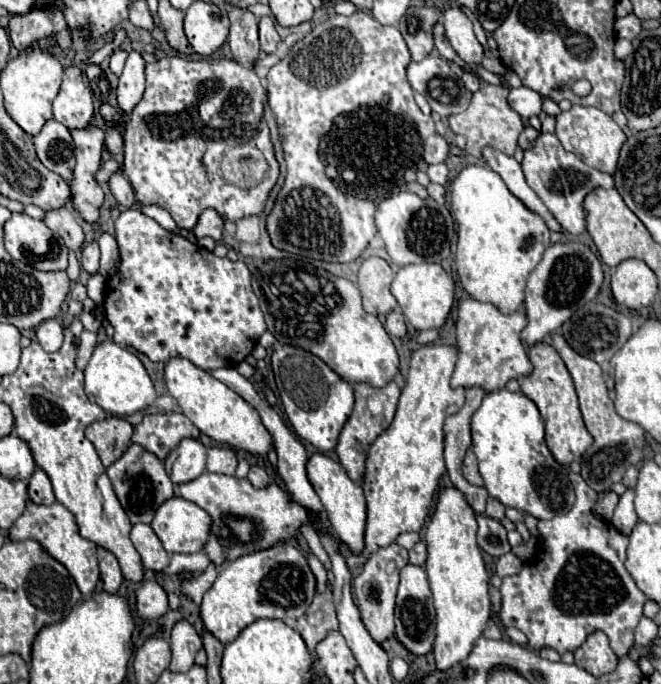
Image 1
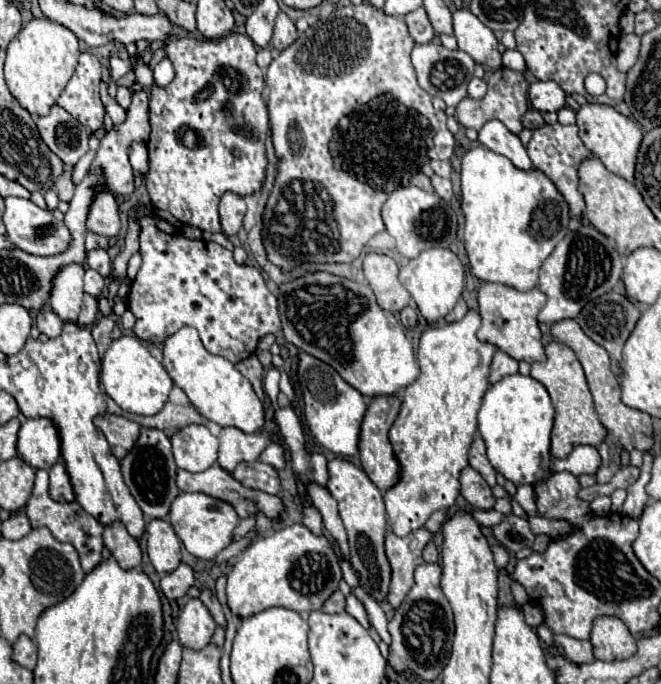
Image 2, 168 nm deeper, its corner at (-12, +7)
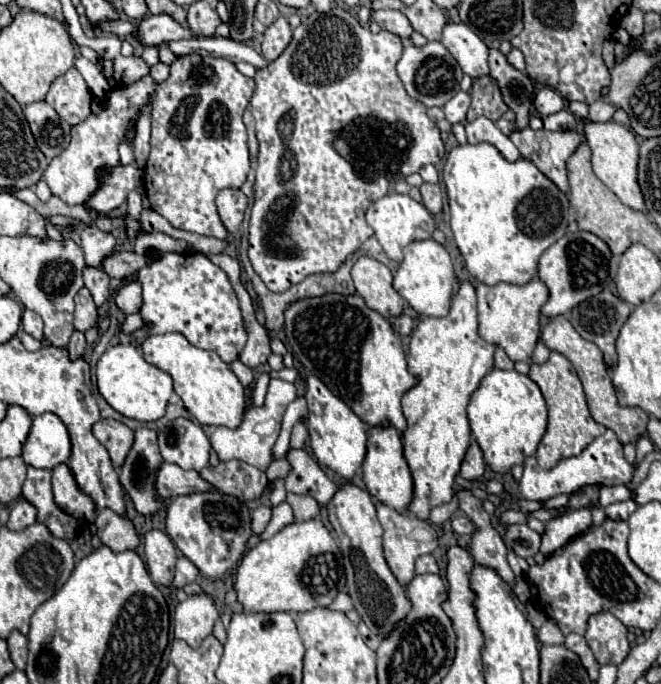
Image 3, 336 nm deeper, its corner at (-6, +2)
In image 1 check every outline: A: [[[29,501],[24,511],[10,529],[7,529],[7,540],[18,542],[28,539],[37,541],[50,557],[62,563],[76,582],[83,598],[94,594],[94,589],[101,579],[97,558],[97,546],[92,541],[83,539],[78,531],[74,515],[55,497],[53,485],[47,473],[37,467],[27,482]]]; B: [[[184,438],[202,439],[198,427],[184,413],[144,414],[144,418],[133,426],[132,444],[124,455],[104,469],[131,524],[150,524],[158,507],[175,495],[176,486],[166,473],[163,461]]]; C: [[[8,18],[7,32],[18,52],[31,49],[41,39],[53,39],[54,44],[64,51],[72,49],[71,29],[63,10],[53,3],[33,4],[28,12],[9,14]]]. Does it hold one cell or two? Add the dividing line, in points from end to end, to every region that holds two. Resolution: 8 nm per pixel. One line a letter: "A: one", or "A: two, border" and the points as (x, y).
A: two, border (29, 500), (40, 504), (52, 504), (57, 500)
B: two, border (132, 444), (139, 444), (149, 453), (153, 453), (162, 462)
C: one

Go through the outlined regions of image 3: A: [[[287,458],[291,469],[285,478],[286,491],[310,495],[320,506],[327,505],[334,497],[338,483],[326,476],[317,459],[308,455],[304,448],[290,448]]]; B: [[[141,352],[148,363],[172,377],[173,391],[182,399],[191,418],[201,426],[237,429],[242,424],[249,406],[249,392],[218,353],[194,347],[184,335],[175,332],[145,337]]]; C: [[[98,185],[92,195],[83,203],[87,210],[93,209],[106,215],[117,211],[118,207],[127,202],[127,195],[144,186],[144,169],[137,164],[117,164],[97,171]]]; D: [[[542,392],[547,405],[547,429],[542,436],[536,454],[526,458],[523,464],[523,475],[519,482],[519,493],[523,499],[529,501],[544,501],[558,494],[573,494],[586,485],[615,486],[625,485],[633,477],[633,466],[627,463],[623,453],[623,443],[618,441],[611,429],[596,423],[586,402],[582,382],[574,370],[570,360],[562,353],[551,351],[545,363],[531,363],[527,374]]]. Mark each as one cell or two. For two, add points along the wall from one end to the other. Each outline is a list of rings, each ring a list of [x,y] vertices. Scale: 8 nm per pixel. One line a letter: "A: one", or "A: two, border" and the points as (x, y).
A: one
B: one
C: one
D: two, border (606, 427), (577, 454), (561, 458), (549, 469), (543, 468), (534, 456)

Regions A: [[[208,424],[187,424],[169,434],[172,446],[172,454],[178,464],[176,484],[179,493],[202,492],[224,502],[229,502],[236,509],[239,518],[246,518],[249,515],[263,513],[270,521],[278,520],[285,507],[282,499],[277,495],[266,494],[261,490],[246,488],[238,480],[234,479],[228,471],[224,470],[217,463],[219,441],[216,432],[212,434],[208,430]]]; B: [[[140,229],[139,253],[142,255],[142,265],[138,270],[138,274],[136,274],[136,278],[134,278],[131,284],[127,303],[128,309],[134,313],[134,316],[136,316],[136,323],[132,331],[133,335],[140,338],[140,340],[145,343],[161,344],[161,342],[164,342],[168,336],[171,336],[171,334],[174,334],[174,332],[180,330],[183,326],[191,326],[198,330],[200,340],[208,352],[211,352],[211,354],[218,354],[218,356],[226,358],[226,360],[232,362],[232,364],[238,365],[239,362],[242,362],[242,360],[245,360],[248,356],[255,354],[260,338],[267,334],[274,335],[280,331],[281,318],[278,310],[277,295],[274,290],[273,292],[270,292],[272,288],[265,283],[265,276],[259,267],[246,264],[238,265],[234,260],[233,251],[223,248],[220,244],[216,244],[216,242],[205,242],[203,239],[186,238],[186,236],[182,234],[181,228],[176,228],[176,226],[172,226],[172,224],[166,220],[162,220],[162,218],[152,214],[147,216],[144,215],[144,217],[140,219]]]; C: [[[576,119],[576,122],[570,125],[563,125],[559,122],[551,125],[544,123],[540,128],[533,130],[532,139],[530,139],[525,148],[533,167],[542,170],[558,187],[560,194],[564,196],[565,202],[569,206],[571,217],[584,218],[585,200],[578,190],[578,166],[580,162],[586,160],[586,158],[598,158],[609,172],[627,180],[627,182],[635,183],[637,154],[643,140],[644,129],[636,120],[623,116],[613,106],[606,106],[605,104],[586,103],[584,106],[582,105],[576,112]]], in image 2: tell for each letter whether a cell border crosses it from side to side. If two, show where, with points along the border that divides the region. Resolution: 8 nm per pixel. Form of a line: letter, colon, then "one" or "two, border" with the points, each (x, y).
A: two, border (216, 463), (201, 471), (178, 469)
B: one
C: two, border (575, 122), (580, 141), (592, 156)

